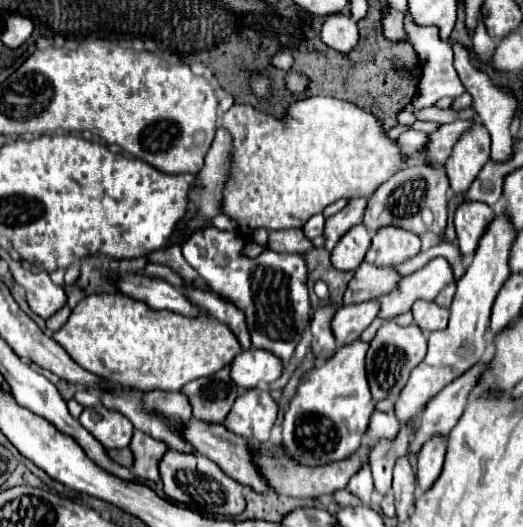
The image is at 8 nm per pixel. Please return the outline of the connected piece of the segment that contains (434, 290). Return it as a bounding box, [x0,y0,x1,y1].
[378,258,454,320]

